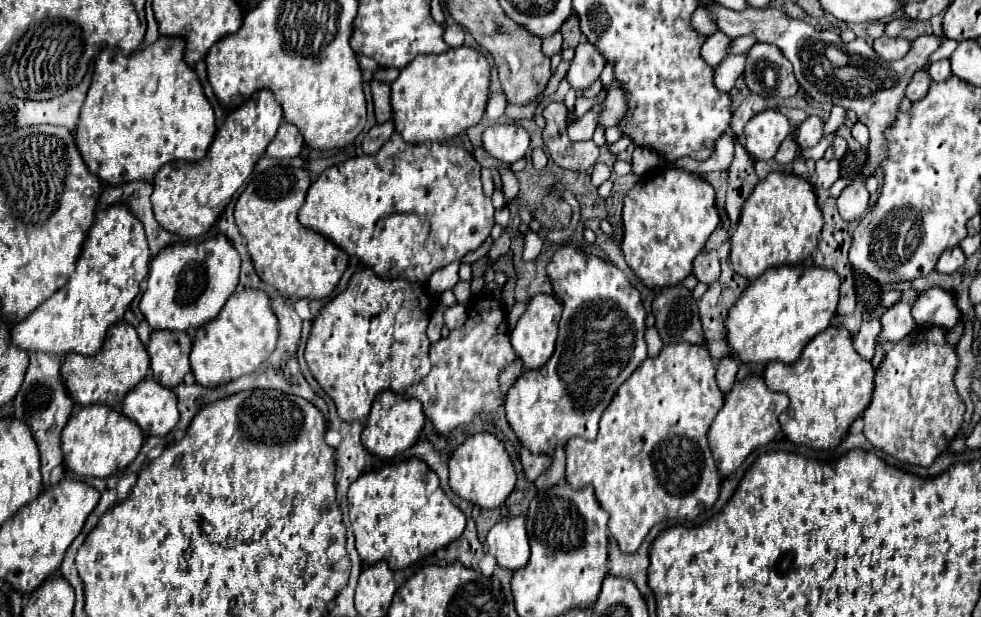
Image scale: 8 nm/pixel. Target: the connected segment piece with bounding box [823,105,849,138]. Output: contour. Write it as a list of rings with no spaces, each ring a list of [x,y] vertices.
[[[838,105],[832,107],[829,121],[827,121],[824,126],[823,137],[828,137],[830,134],[836,132],[838,127],[849,123],[849,120],[844,121],[847,111],[847,109],[845,110],[843,107]]]

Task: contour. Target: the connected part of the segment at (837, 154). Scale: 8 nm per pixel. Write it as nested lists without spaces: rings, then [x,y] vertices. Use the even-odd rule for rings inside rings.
[[[835,133],[831,145],[825,151],[825,159],[841,159],[847,153],[847,141]]]

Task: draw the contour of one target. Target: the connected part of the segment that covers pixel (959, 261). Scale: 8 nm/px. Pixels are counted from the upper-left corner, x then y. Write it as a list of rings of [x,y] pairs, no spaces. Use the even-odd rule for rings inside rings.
[[[951,247],[951,249],[943,251],[943,255],[939,257],[935,269],[939,273],[953,273],[959,267],[963,267],[963,263],[965,263],[965,253],[961,251],[961,247]]]

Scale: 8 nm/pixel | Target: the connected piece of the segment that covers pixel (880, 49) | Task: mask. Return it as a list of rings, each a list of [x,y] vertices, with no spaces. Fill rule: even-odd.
[[[883,35],[873,43],[873,49],[877,51],[877,55],[883,57],[885,61],[901,59],[909,51],[909,47],[911,47],[911,41],[907,41],[905,37],[889,37],[889,35]]]

